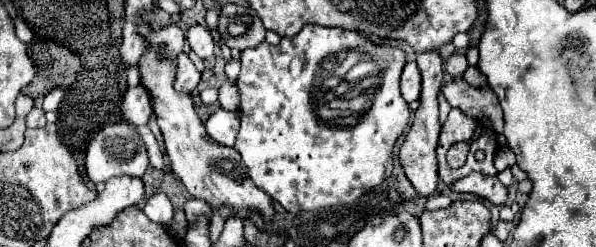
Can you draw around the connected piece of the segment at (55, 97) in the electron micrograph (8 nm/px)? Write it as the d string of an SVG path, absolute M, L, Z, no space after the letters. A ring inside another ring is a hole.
M53 89L51 93L45 95L43 109L57 109L57 105L61 103L61 99L63 99L63 91L61 89Z

